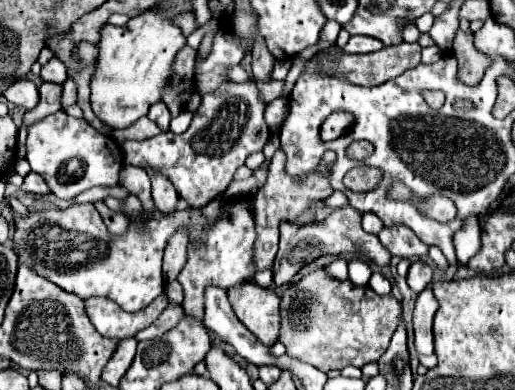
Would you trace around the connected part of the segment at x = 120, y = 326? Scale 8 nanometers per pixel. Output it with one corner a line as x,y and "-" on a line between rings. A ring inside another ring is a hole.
166,293
136,313
122,311
110,299
102,299
102,297
86,299
86,311
88,311
88,317
94,323
96,331
108,339
118,339
118,341
130,339
140,329
152,325
154,319
166,309
166,305
168,305

